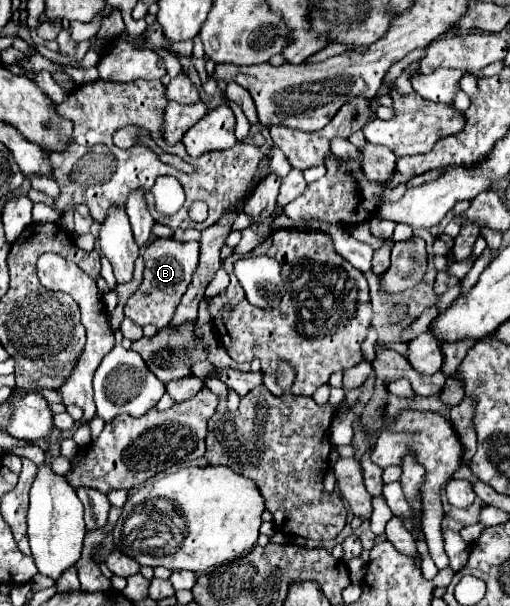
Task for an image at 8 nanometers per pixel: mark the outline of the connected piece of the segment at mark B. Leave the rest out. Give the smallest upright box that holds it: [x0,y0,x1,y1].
[126,238,198,328]

